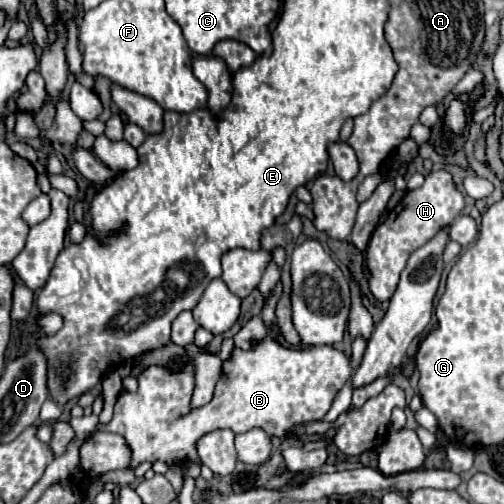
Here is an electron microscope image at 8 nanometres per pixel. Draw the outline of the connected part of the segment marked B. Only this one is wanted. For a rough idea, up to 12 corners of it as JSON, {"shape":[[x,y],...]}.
{"shape":[[266,338],[190,410],[194,366],[150,366],[112,422],[144,460],[198,462],[216,428],[284,436],[350,374],[332,346]]}

